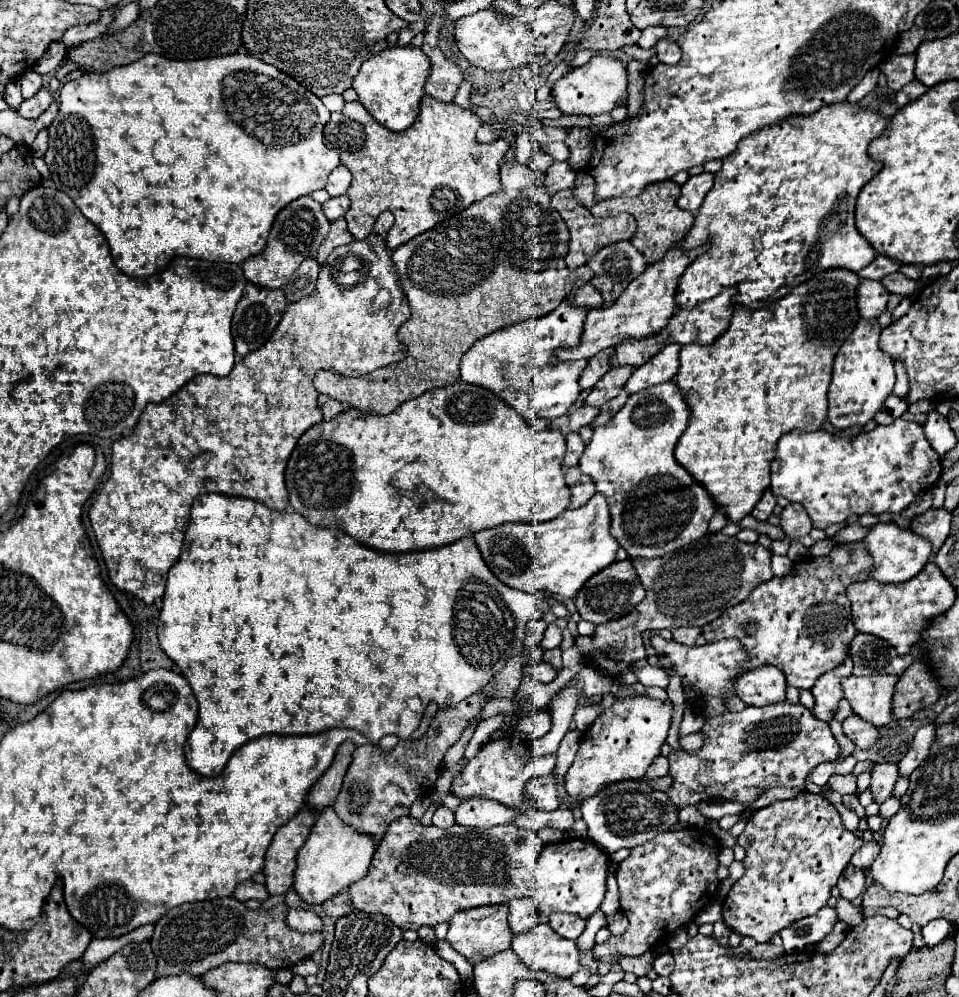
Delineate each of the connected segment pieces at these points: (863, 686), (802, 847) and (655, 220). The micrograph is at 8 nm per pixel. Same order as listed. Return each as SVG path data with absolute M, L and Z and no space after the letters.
M873 675L873 677L843 677L841 689L855 715L883 727L893 721L893 693L899 677L897 675Z
M801 791L793 799L775 801L763 809L757 809L749 817L745 831L739 835L737 843L747 853L743 859L745 875L733 883L723 901L723 921L729 929L741 935L751 935L755 941L763 943L769 941L773 933L779 933L779 929L783 929L785 925L809 917L827 905L831 889L835 887L843 869L849 865L851 855L863 845L863 839L843 825L839 811L829 799L809 791Z
M659 181L657 185L647 185L641 195L637 197L613 197L609 201L597 201L591 207L591 213L597 217L609 217L609 215L617 215L617 213L629 213L635 217L637 221L637 233L631 237L631 243L635 249L639 249L645 255L647 263L653 263L657 259L661 259L661 255L677 241L681 241L685 237L685 233L689 233L689 229L693 227L695 215L683 209L677 209L677 197L679 197L681 187L677 183L669 181Z

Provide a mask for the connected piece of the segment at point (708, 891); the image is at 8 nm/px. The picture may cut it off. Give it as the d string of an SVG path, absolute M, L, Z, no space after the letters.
M697 827L659 833L655 839L631 849L629 857L617 867L617 885L621 897L621 911L629 919L629 927L621 937L595 947L595 957L605 961L619 961L619 957L637 957L647 953L653 945L665 943L673 931L687 925L713 899L717 879L717 845L713 837Z

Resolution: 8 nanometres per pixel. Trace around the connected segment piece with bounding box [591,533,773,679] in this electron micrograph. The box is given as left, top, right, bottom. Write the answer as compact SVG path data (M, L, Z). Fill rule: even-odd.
M723 533L705 535L677 553L655 559L637 557L631 561L647 591L645 599L629 615L597 625L593 633L597 653L593 653L591 663L613 679L625 673L637 659L645 657L643 631L703 627L725 609L745 601L751 589L773 577L769 549L759 543L741 543L737 537Z

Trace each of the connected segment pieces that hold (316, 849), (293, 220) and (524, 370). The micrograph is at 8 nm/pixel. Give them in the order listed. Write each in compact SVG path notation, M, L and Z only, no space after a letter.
M325 807L319 813L305 845L301 847L297 855L297 871L295 871L293 889L303 901L323 903L335 893L347 889L353 881L365 877L371 865L373 853L377 849L377 841L373 841L373 837L365 837L365 833L357 833L357 829L347 829L347 827L349 825L339 821L333 807Z
M311 195L291 201L277 213L269 239L267 239L267 247L263 249L263 253L253 255L243 261L243 273L247 281L267 287L267 289L279 289L281 285L289 281L289 277L295 273L295 269L301 265L303 259L315 257L327 233L329 233L329 221L323 215L321 203L317 203Z
M565 299L549 315L481 337L461 359L461 381L491 389L525 419L555 419L565 415L581 393L579 375L585 361L561 361L555 353L557 349L577 347L581 343L585 313L587 307L573 305Z

